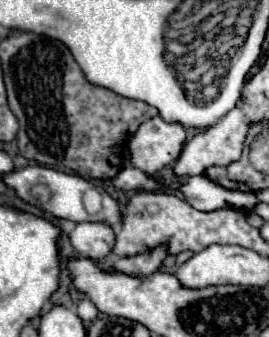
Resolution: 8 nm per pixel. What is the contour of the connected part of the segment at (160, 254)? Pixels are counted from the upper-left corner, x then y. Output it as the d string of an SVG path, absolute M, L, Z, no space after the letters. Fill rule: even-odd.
M159 246L159 248L149 250L145 254L139 254L139 256L119 258L117 262L113 262L107 268L107 272L123 272L129 276L149 276L161 268L161 262L165 256L167 256L167 248Z

